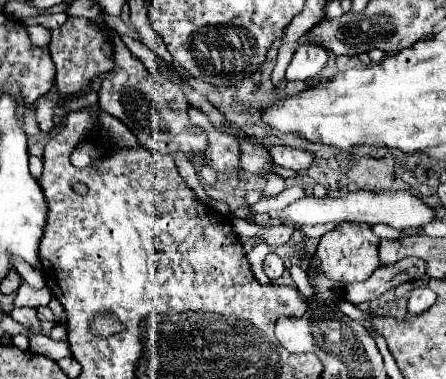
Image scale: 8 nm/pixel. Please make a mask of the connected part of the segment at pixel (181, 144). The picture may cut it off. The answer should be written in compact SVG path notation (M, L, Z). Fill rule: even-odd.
M109 32L115 44L115 68L101 84L99 92L99 108L109 112L111 116L123 120L123 124L139 138L139 144L157 154L185 152L189 160L197 166L209 164L203 156L207 150L207 134L189 120L187 108L189 102L183 96L181 88L167 80L165 76L151 72L141 60L137 60L117 32Z

